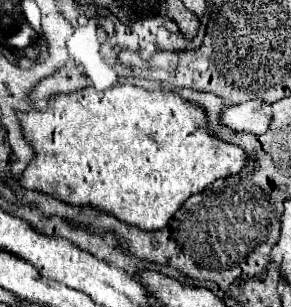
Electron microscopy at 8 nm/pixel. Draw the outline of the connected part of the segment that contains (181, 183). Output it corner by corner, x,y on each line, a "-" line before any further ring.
116,84
108,90
84,88
70,96
60,94
48,100
44,110
22,114
20,124
36,152
36,158
22,174
24,188
48,192
68,204
96,206
142,230
166,228
184,200
218,178
238,174
248,164
248,154
240,146
212,134
204,106
192,104
172,90
148,92
132,84

